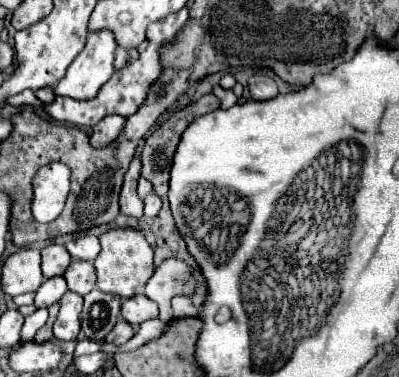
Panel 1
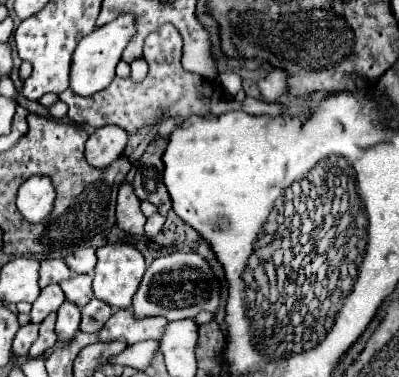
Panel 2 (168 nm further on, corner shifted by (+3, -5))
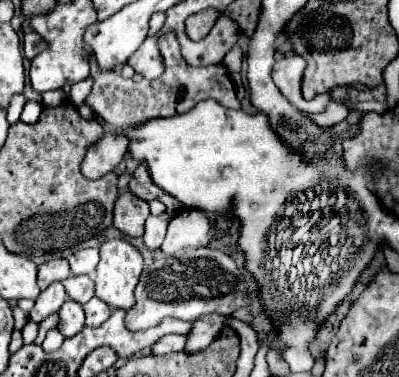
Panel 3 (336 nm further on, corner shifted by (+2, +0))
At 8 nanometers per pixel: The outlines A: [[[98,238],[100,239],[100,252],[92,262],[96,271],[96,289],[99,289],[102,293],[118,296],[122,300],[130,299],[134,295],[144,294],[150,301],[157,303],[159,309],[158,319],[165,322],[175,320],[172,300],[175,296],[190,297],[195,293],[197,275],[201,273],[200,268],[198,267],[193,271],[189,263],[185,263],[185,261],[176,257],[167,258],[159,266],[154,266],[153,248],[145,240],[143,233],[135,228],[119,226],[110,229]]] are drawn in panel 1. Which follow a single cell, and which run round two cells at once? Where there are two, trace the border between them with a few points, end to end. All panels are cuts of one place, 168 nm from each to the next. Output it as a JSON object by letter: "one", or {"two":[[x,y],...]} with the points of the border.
{"A":{"two":[[156,266],[152,275],[144,284],[141,290],[142,293]]}}

